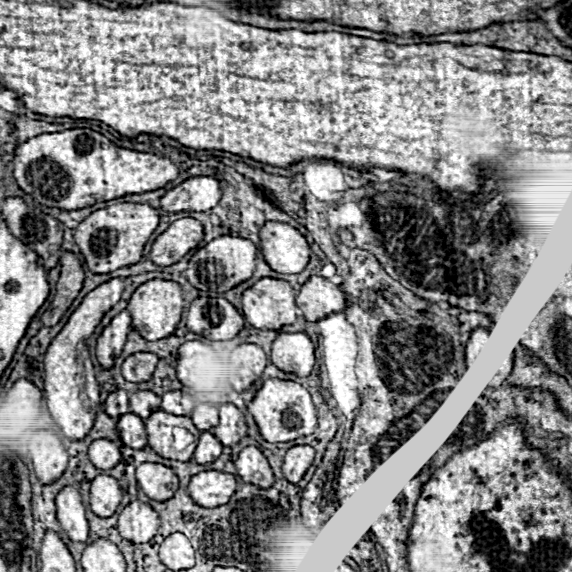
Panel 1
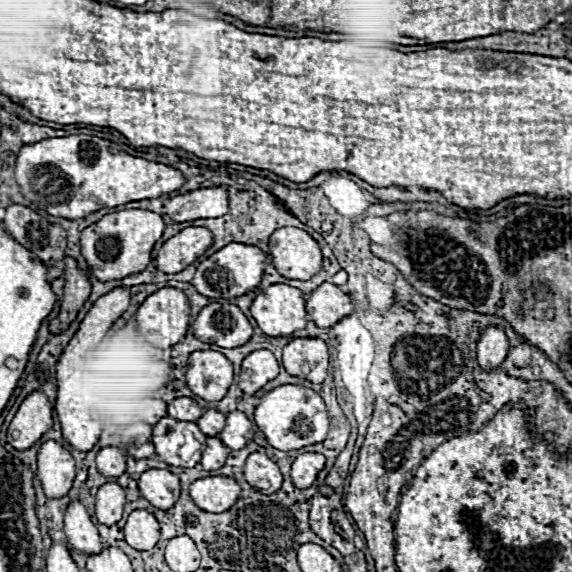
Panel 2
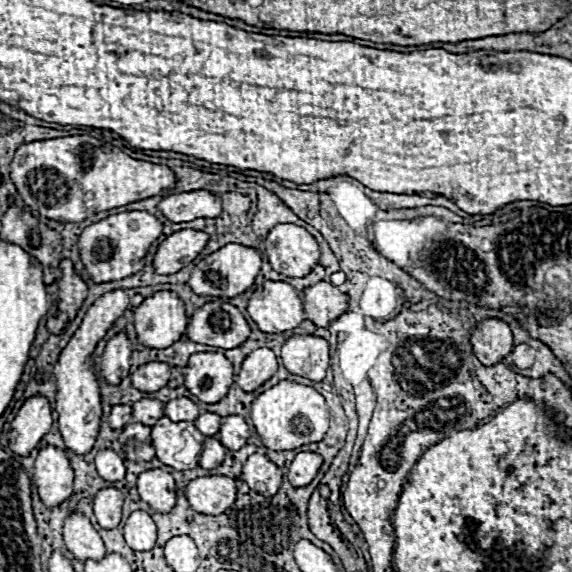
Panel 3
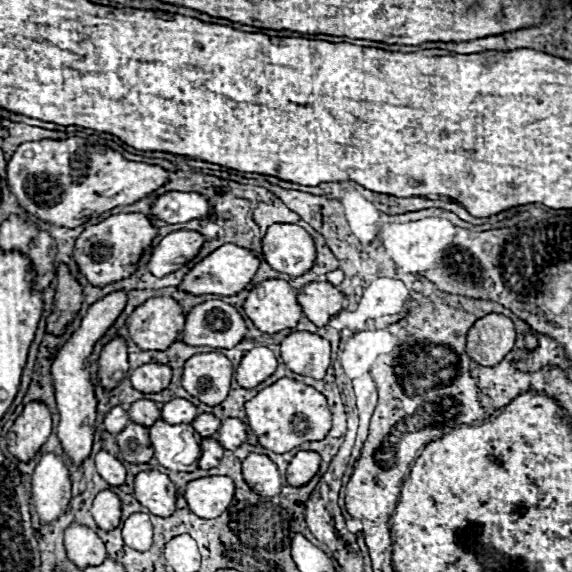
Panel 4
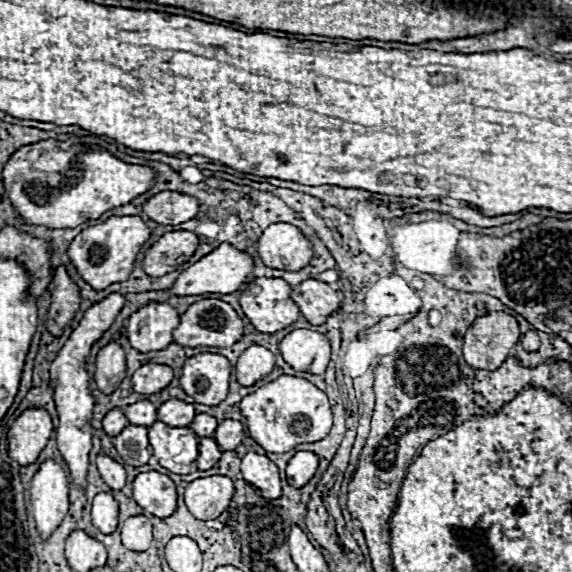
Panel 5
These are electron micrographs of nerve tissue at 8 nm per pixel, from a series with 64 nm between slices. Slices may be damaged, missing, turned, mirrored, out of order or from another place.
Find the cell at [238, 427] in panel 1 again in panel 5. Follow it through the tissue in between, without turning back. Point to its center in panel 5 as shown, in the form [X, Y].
[230, 434]

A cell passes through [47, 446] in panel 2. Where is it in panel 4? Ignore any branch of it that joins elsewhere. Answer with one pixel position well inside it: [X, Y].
[51, 483]

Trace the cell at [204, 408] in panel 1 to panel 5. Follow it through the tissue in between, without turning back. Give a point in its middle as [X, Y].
[204, 425]

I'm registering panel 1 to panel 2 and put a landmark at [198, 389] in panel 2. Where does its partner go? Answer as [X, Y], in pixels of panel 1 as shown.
[187, 382]

